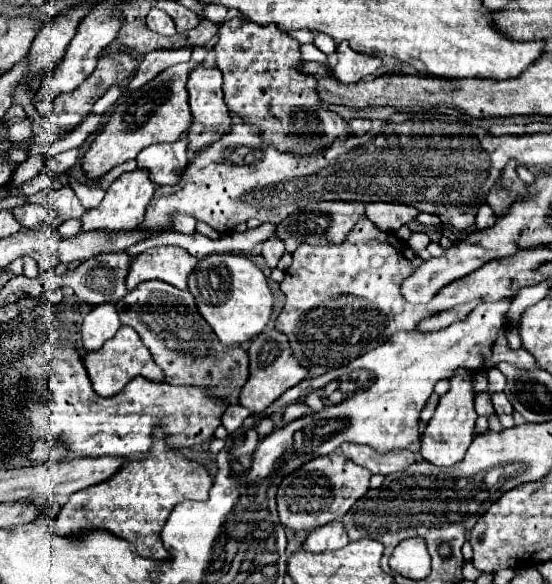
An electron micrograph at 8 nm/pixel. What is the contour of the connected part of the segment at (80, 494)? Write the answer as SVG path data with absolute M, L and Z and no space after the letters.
M155 425L151 441L153 443L145 459L125 459L111 479L73 493L61 507L57 519L51 523L53 533L69 535L79 529L107 529L113 535L133 543L141 557L167 559L159 533L171 509L185 499L207 501L213 479L203 465L193 463L179 449L171 449L167 445L163 425Z

